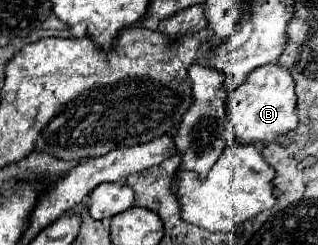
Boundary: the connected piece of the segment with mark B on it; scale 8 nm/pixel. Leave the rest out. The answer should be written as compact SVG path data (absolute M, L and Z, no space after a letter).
M267 63L253 69L247 75L247 81L229 93L227 97L227 113L233 121L233 131L239 143L265 143L275 141L281 135L293 131L297 127L297 111L295 111L295 81L289 69L283 69L279 63Z

